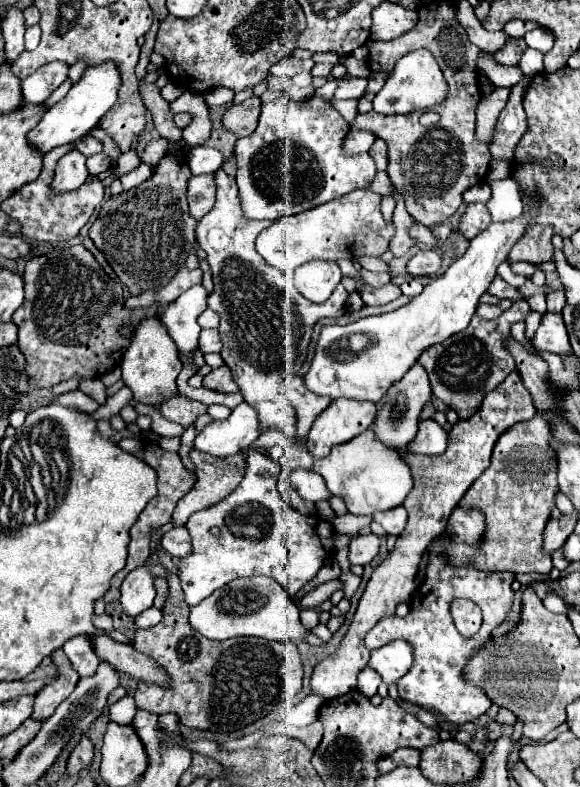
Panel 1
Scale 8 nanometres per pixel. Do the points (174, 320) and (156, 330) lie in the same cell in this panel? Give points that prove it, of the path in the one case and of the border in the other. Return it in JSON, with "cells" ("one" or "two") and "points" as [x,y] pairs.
{"cells":"two","points":[[161,313],[162,321],[166,325],[166,329],[169,331],[173,342],[176,344],[177,354],[179,354],[179,360],[183,368]]}

